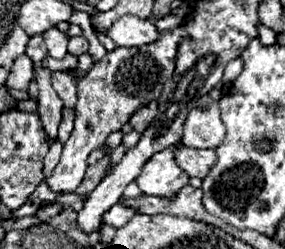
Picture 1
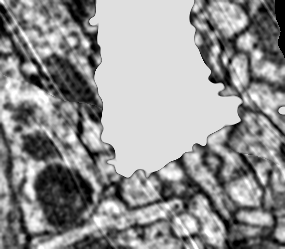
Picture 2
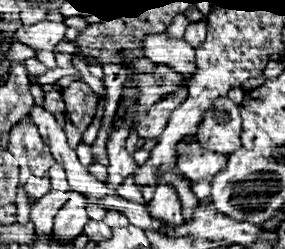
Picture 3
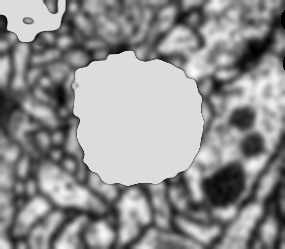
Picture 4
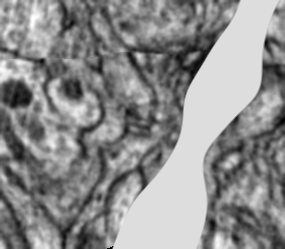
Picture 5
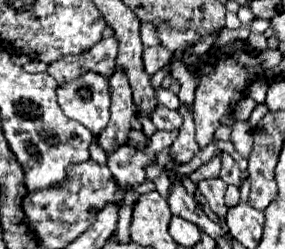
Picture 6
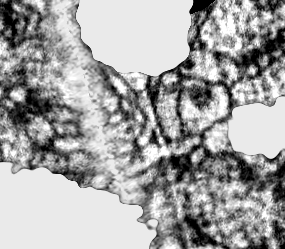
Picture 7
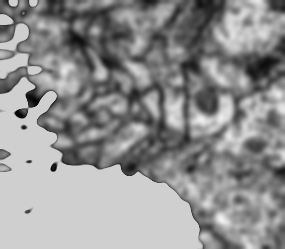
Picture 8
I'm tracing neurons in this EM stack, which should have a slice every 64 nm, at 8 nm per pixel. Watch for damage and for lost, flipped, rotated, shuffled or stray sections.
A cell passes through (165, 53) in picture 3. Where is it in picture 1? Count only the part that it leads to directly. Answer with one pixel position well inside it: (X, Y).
(129, 31)

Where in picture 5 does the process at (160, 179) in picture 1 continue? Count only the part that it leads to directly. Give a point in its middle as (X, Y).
(122, 208)

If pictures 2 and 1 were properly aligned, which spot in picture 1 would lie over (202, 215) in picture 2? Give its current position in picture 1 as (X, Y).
(98, 208)

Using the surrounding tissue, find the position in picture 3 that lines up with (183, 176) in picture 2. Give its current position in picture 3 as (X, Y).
(129, 187)

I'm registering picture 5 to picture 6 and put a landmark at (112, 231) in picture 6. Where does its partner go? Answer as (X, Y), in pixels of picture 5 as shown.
(94, 224)

